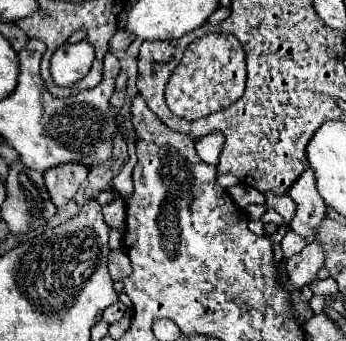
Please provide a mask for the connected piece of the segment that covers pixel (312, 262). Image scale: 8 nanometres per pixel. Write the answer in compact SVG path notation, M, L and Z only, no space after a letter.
M316 243L306 245L298 255L292 255L286 261L286 275L292 289L302 289L304 285L316 279L318 269L324 265L324 253Z

